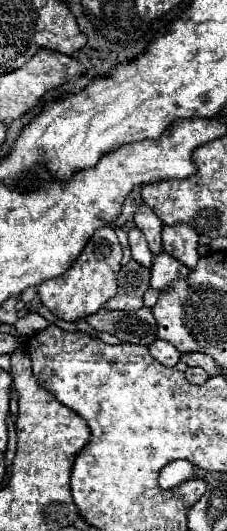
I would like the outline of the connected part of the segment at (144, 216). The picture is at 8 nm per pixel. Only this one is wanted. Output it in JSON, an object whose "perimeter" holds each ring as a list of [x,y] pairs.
{"perimeter":[[[141,205],[135,211],[135,219],[133,221],[143,231],[143,235],[147,237],[151,253],[157,255],[159,251],[163,251],[163,247],[161,247],[161,227],[163,227],[163,223],[159,221],[159,217],[147,205]]]}

